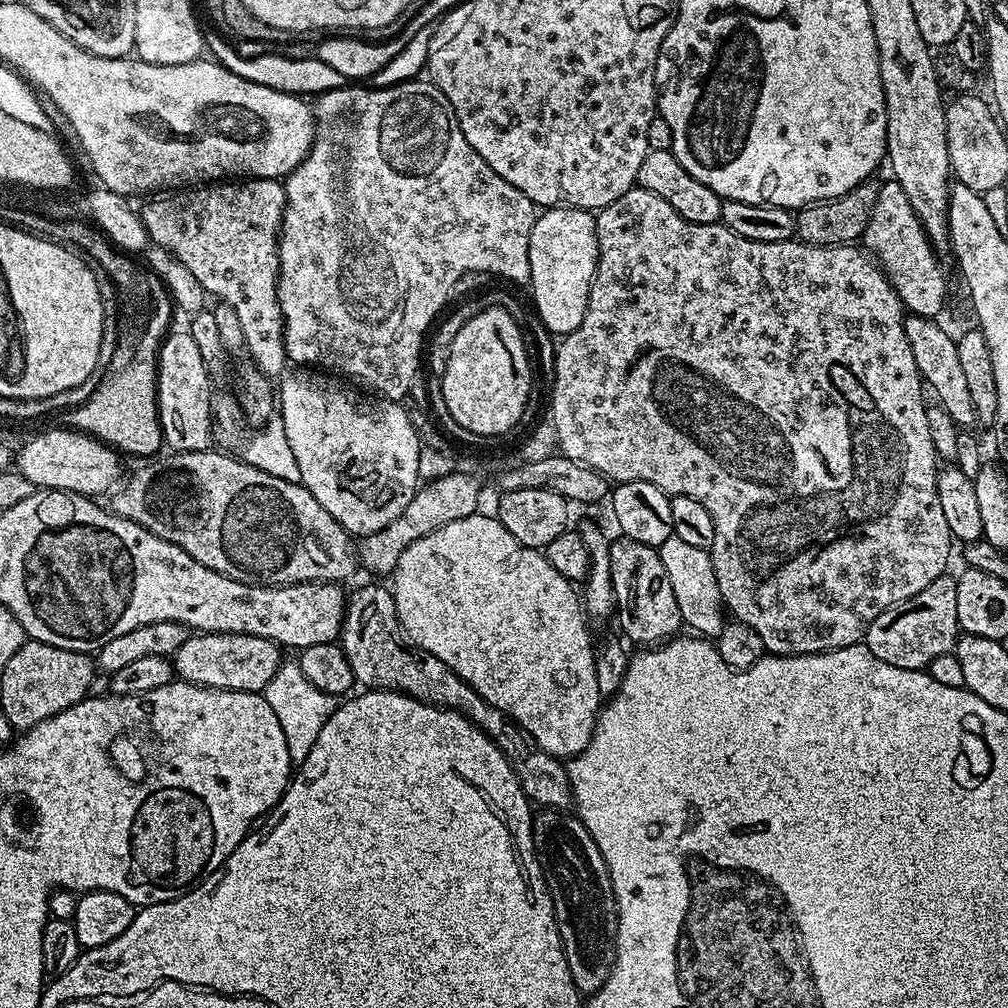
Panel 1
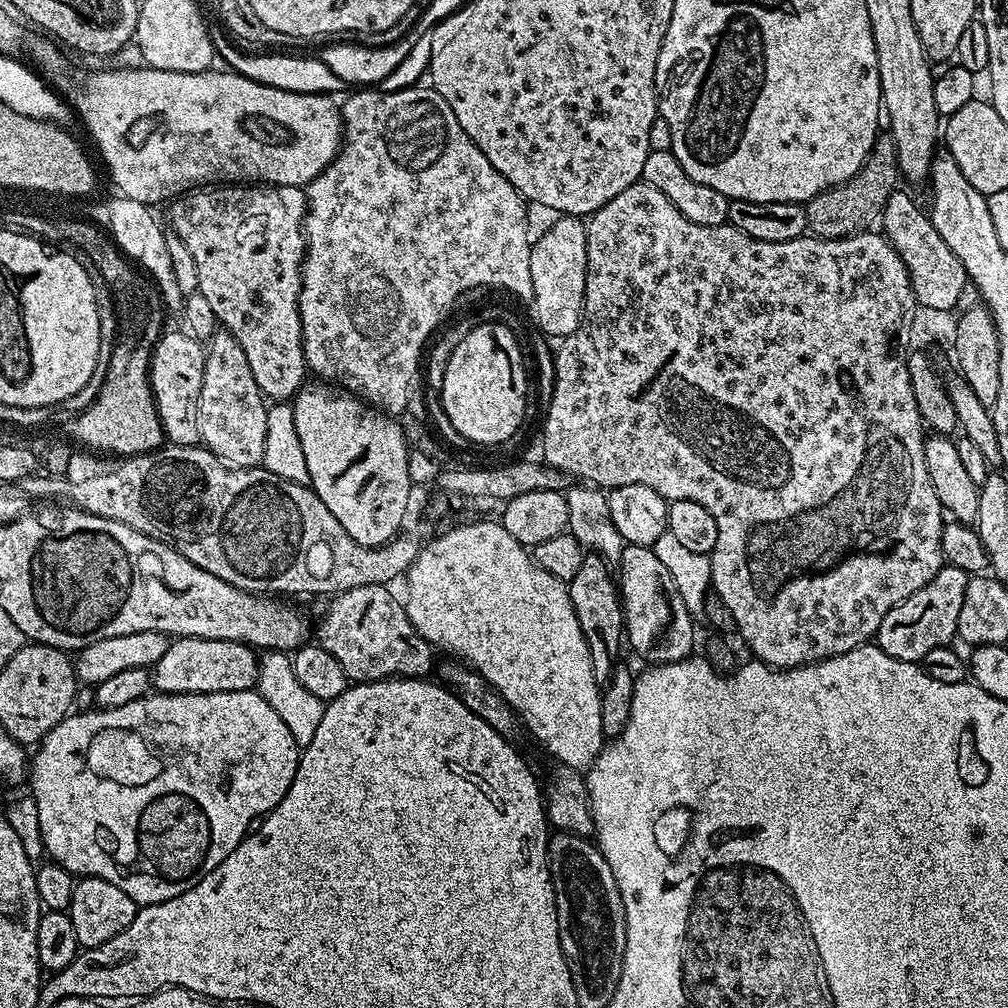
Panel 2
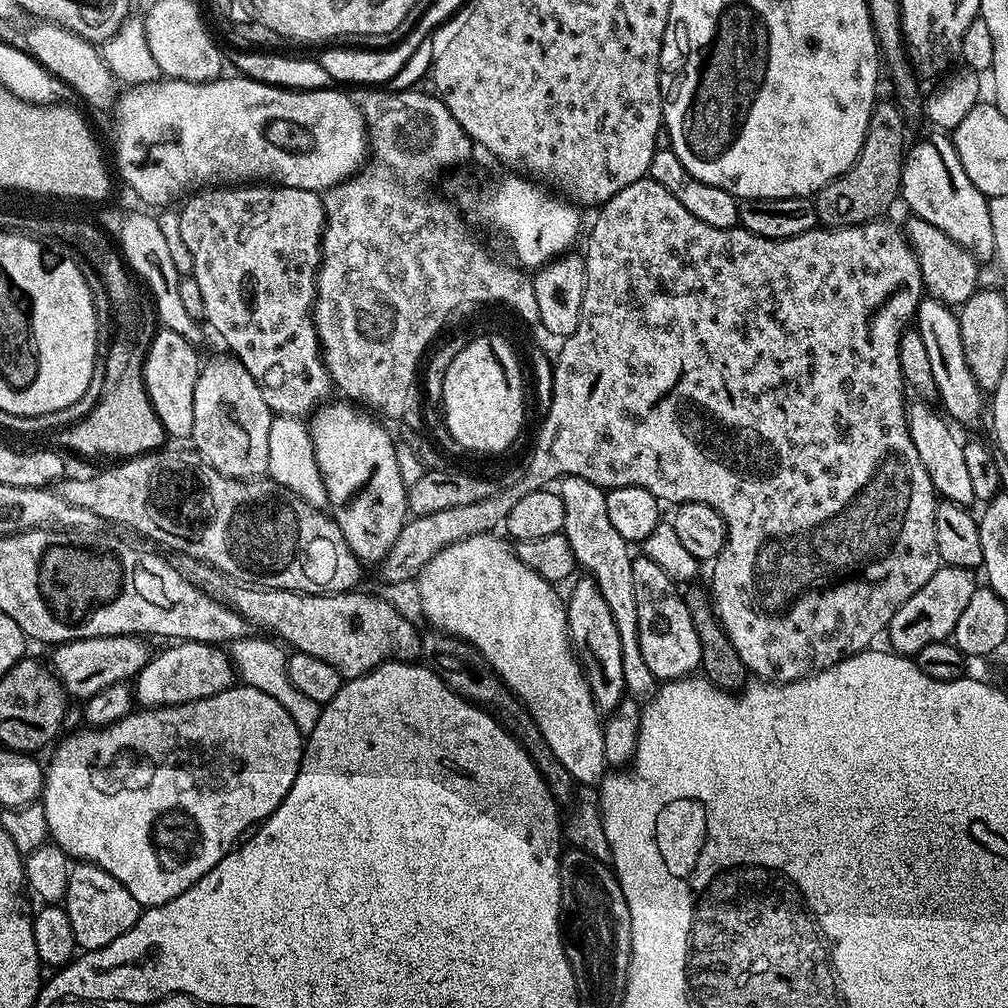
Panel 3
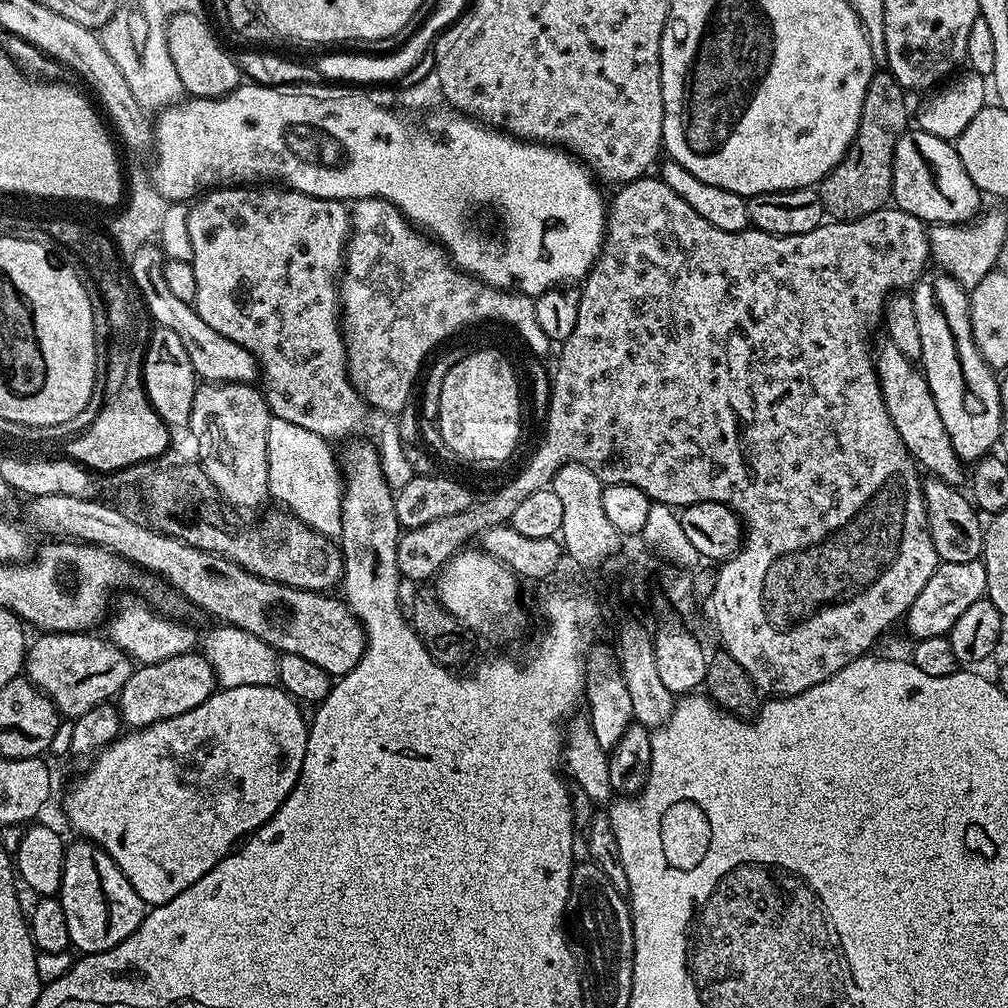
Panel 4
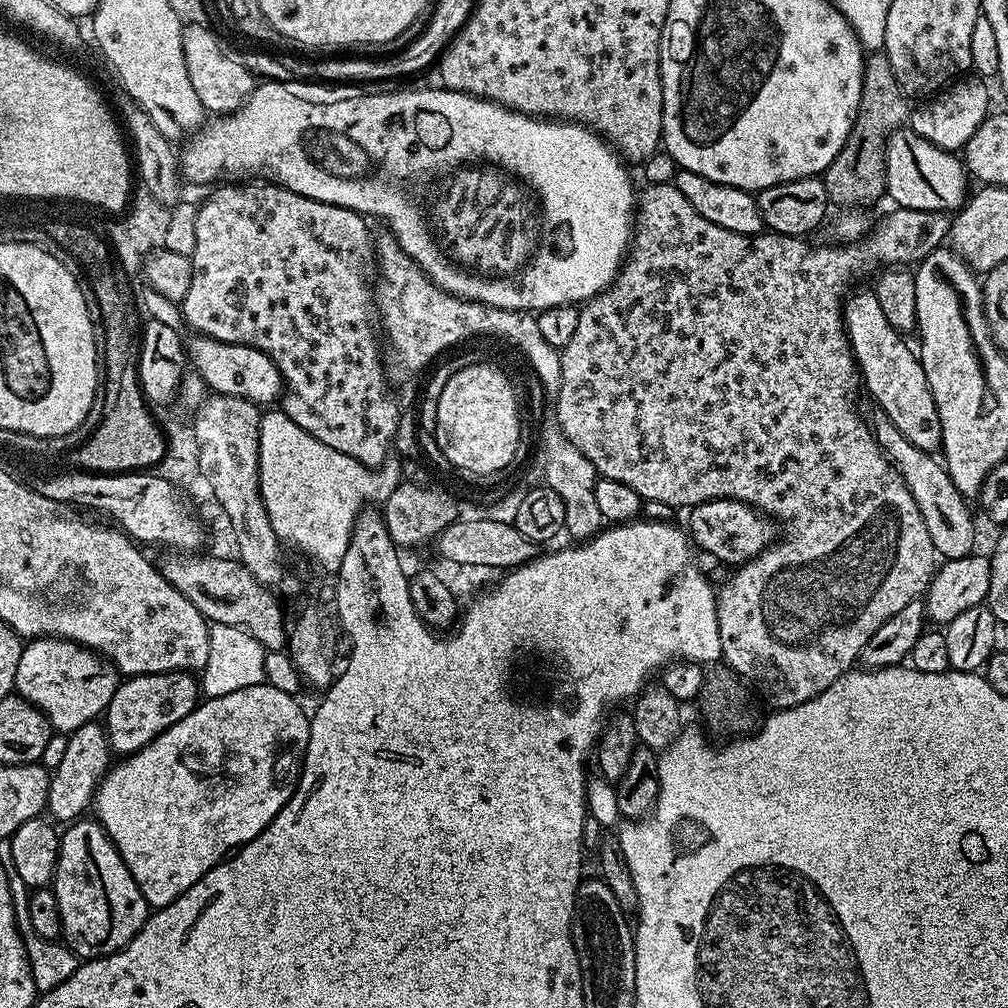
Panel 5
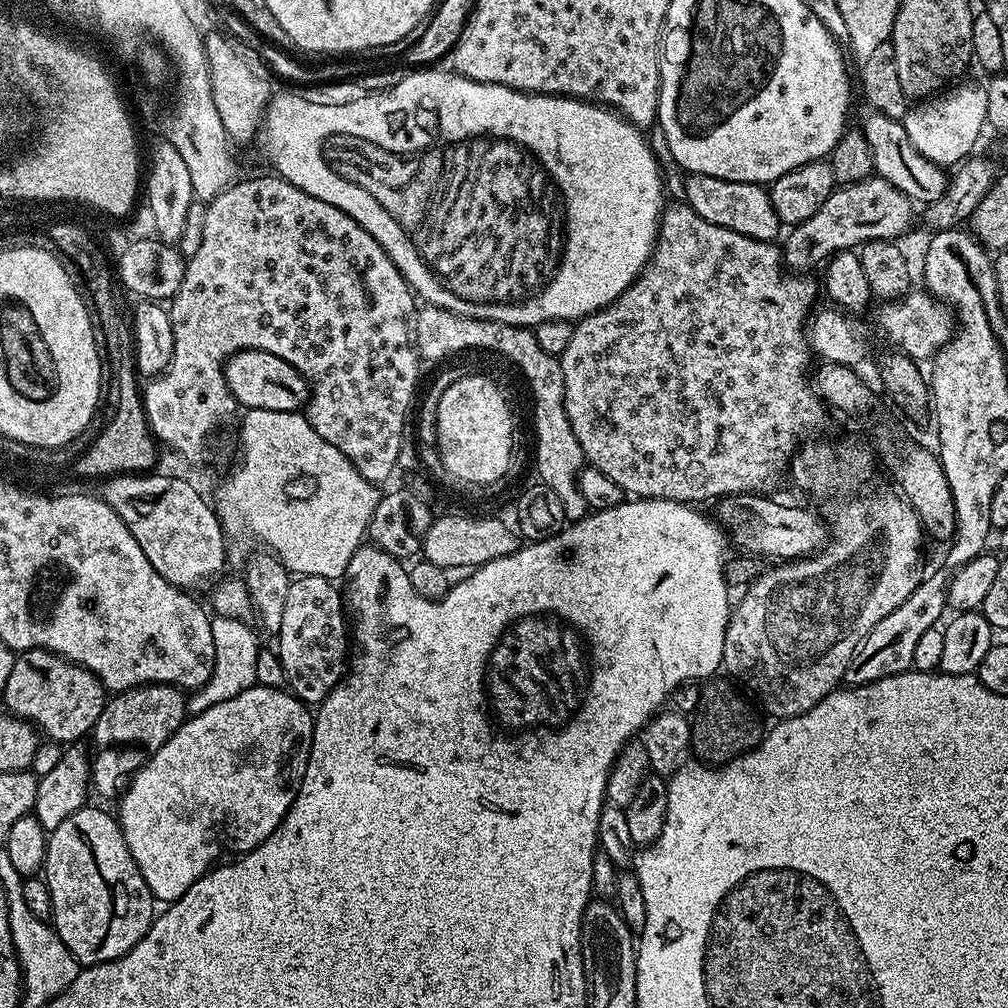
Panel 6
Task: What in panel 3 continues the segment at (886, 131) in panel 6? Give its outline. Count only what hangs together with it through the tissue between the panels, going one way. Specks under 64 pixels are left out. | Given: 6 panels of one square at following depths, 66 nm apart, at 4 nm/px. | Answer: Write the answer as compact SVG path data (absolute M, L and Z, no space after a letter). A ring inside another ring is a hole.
M932 134L925 140L907 149L904 158L904 169L900 175L900 196L908 203L911 215L930 222L930 226L938 226L954 242L977 258L991 257L995 250L994 233L991 230L989 197L984 196L966 178L966 170L962 170L962 162L956 153L951 139L944 134Z

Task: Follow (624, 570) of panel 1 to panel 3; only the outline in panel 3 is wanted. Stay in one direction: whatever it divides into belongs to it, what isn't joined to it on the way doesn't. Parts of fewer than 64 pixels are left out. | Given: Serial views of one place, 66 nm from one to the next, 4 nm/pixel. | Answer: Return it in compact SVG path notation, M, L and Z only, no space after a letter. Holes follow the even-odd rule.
M643 554L633 559L632 573L634 606L638 606L639 645L642 646L646 666L650 666L650 674L654 674L660 682L681 680L683 676L693 675L701 667L702 644L677 581L672 580L670 574L658 566L658 562Z

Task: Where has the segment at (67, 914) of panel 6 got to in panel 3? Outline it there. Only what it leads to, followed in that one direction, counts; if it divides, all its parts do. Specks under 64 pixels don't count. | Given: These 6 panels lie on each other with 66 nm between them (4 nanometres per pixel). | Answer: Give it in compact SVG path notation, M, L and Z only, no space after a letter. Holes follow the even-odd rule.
M76 862L71 865L69 886L62 901L63 908L68 912L70 926L74 926L74 938L81 949L93 952L105 948L114 938L126 934L130 926L138 922L142 905L106 870L96 864Z

